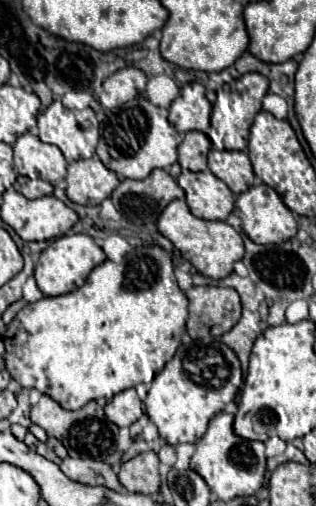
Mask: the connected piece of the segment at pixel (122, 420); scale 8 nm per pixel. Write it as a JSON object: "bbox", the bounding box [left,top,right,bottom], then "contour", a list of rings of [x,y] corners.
{"bbox":[104,389,144,427],"contour":[[[136,389],[120,391],[116,397],[112,397],[106,403],[104,409],[106,409],[108,421],[116,423],[118,427],[130,427],[134,421],[138,421],[144,415],[142,401],[136,395]]]}

